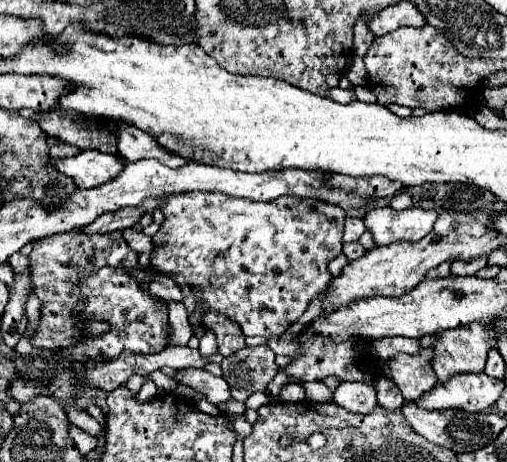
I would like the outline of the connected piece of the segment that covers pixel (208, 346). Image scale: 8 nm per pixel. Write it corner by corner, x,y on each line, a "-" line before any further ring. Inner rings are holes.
205,329
205,331
207,331
205,337
199,341
199,353
205,355
205,357
209,357
209,355
217,353
217,343
215,343
215,335
209,329

